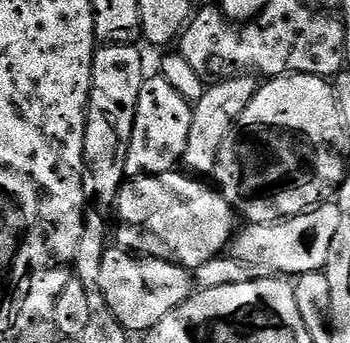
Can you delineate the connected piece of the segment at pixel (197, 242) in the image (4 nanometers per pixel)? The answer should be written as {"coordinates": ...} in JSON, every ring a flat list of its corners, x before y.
{"coordinates":[[182,171,166,172,156,176,137,176,128,179,115,200,113,215,119,219,119,229,113,236,118,247,125,248,141,256,152,256,170,264,180,264,182,268,194,270,205,262,216,259,228,251,231,238,237,231,237,213,225,202,218,187]]}

